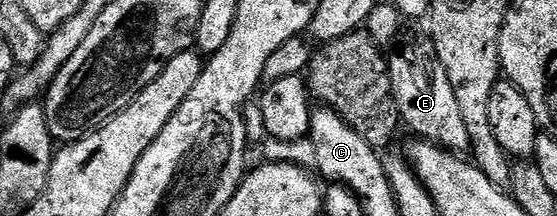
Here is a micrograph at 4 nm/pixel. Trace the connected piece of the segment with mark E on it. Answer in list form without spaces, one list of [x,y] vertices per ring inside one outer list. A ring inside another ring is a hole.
[[[428,37],[413,38],[410,42],[398,41],[388,51],[389,79],[395,96],[395,104],[401,113],[401,121],[414,130],[418,139],[432,142],[442,150],[465,152],[469,150],[467,128],[463,124],[463,116],[459,112],[459,104],[455,101],[455,91],[451,88],[451,80],[447,80],[447,72],[435,52],[432,41]]]

